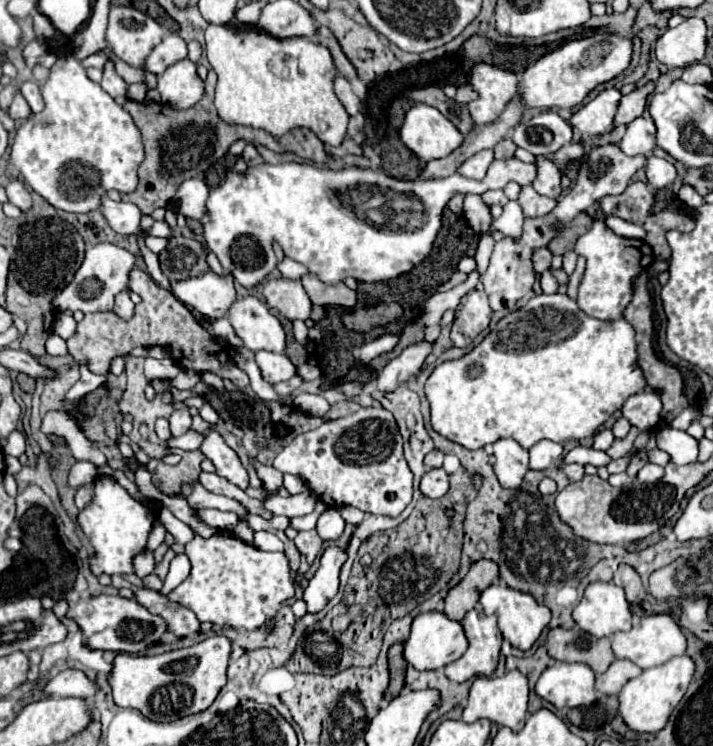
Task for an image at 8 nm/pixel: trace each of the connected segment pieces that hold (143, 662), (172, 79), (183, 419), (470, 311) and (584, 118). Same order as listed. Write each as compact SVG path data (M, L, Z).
M221 634L209 636L191 648L173 650L159 656L117 654L111 672L115 704L121 708L135 708L157 722L171 722L203 712L213 704L215 696L227 682L229 656L231 640Z
M179 60L159 76L157 90L165 106L187 110L199 102L205 92L205 84L197 76L197 68L191 60Z
M189 408L175 410L175 412L171 414L169 422L171 422L171 432L173 432L173 436L185 434L185 432L191 428L191 414L189 414Z
M473 290L463 298L463 304L457 308L457 316L451 330L453 346L465 348L469 346L479 332L489 326L491 320L491 306L487 294L483 290Z
M605 88L597 98L581 106L571 116L569 122L583 136L599 136L613 126L619 100L621 100L621 92L617 88Z

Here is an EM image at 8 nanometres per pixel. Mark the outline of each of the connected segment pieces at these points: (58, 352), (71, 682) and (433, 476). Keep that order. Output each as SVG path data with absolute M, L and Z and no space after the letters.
M51 334L47 338L47 354L51 354L51 356L65 356L67 354L65 340L61 336L57 336L57 334Z
M63 670L55 678L51 678L45 686L43 692L47 696L55 698L65 698L65 696L77 696L77 698L87 698L95 696L99 692L99 686L89 680L89 676L83 670Z
M443 468L429 470L421 480L421 492L429 498L441 498L449 490L449 474Z

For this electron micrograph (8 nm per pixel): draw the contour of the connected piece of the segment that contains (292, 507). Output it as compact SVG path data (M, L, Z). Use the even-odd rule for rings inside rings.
M309 490L301 492L301 494L295 494L295 496L287 496L287 498L281 498L281 496L273 496L269 500L265 500L265 508L275 512L275 514L285 514L289 518L293 516L305 516L309 512L313 512L315 508L315 494L311 494Z

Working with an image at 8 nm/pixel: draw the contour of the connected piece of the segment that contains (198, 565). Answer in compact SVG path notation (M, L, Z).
M219 530L211 538L195 536L187 546L187 556L191 560L191 574L183 584L179 584L175 590L167 594L167 600L177 602L181 606L187 606L195 612L199 622L211 622L219 626L231 626L231 628L245 628L245 630L257 630L265 626L271 618L267 616L269 610L277 610L283 602L291 600L295 594L293 582L291 582L291 570L289 560L283 552L263 552L255 546L249 546L241 540L237 540L227 530Z

